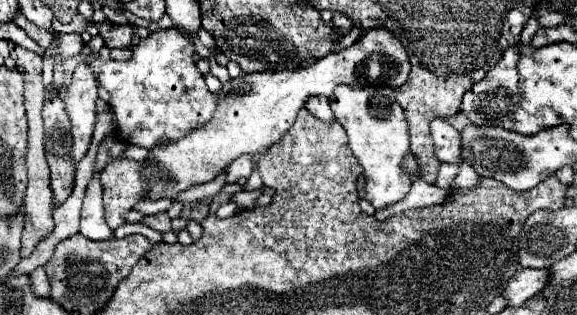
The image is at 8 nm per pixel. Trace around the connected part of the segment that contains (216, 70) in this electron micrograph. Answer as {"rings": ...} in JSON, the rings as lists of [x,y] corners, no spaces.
{"rings":[[[204,57],[204,59],[210,63],[210,73],[212,73],[214,77],[218,77],[222,83],[230,79],[230,75],[228,75],[228,69],[226,69],[224,65],[220,65],[220,63],[218,63],[214,57]]]}

